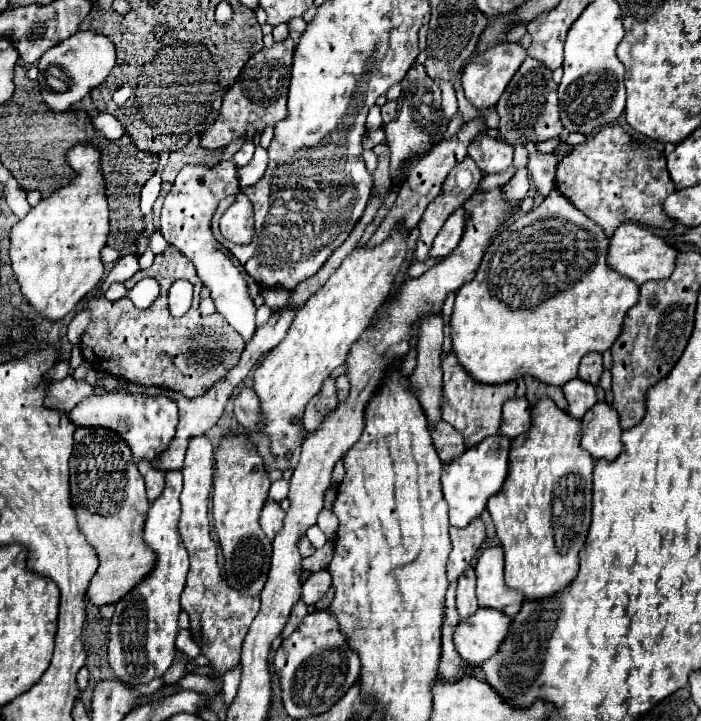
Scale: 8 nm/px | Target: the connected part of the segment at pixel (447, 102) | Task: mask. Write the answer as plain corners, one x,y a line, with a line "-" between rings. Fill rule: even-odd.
439,81
442,92
442,111
448,121
458,112
457,97
453,85
450,81

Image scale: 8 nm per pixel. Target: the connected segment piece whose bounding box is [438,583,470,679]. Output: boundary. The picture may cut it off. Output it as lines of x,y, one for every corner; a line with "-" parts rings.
450,583
448,593
446,593
446,619
442,625
442,665
438,667
440,675
446,679
458,679
460,673
470,667
460,657
454,643
454,631
458,625
458,615
454,611
454,591
456,591
456,583

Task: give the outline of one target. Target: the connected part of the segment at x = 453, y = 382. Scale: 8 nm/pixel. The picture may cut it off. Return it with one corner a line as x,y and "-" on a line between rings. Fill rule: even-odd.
454,355
442,357
442,369
444,369
444,401
442,401
442,419
450,423
458,433
464,437
466,447
474,447
488,435
500,433
502,423
502,405
516,395
516,383
504,383
502,387
482,387
480,383
474,383
462,367
458,367
458,359

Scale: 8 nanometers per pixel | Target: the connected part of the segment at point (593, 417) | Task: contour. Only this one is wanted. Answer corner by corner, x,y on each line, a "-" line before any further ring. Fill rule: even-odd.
600,401
582,417
582,447
594,459
614,461
622,451
622,427
612,405

